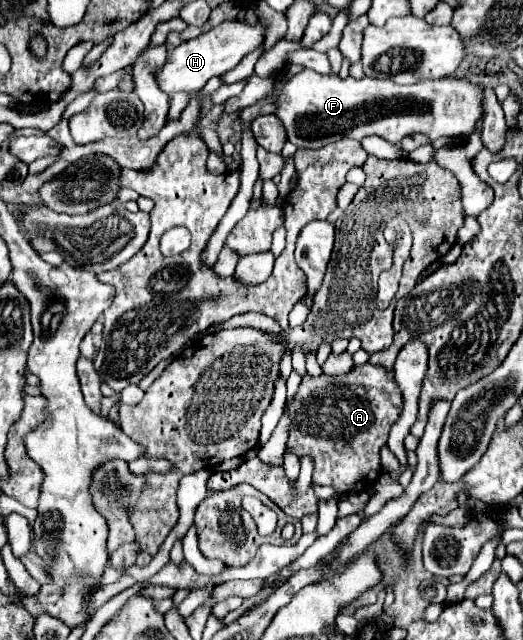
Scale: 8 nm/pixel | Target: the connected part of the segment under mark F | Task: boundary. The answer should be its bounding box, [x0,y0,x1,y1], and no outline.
[274,70,484,148]

